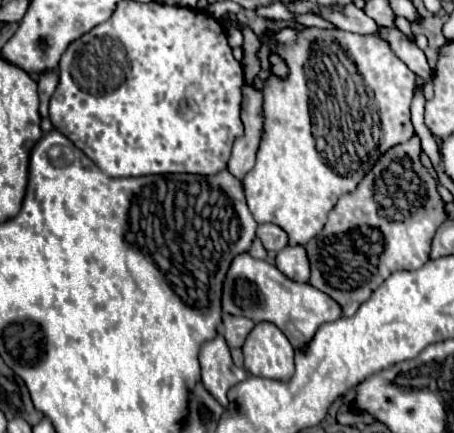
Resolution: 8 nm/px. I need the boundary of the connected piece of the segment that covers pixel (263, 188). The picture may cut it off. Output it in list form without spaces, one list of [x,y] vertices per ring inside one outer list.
[[[286,28],[286,30],[276,34],[276,40],[278,40],[276,52],[280,52],[280,56],[284,56],[284,60],[290,68],[290,76],[288,76],[288,80],[276,80],[276,76],[270,76],[268,84],[264,86],[264,118],[266,118],[264,140],[260,144],[256,166],[244,176],[244,190],[246,190],[246,198],[248,198],[248,208],[254,216],[254,220],[258,224],[268,222],[268,224],[280,226],[288,234],[288,244],[296,246],[296,244],[308,244],[324,228],[326,216],[334,208],[338,196],[352,192],[358,186],[358,182],[364,178],[368,168],[372,168],[372,164],[376,164],[380,154],[384,154],[388,148],[392,148],[392,144],[400,144],[400,142],[408,140],[408,136],[412,136],[414,128],[412,128],[412,122],[410,122],[410,102],[412,102],[412,96],[414,96],[416,74],[378,36],[360,36],[360,34],[352,34],[352,32],[344,32],[344,30]]]

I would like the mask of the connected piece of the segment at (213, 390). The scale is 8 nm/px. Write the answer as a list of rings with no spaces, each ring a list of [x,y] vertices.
[[[222,334],[214,340],[206,342],[200,350],[200,366],[202,366],[202,384],[204,388],[224,406],[230,406],[228,390],[248,378],[244,368],[238,368],[232,358],[228,344]]]

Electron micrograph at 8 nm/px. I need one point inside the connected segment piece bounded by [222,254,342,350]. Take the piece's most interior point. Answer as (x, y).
(256, 289)

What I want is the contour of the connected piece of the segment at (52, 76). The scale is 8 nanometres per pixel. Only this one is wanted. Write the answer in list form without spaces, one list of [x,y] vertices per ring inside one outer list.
[[[44,72],[44,76],[40,76],[38,80],[38,94],[40,94],[40,116],[46,118],[48,116],[48,102],[50,96],[54,94],[58,84],[58,76],[56,72]]]

